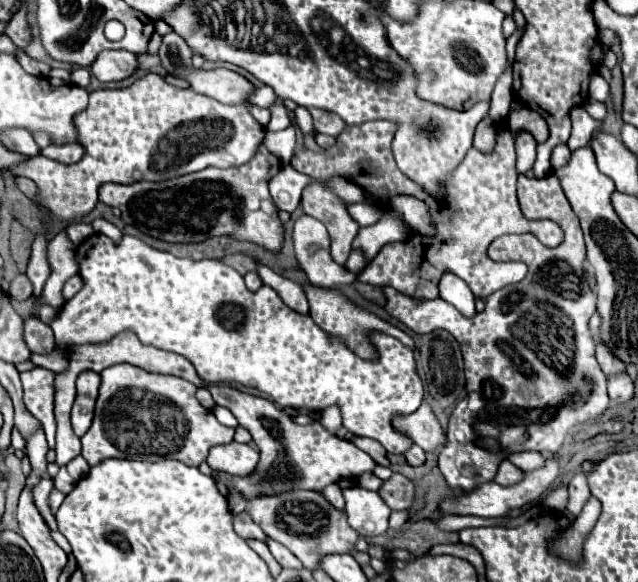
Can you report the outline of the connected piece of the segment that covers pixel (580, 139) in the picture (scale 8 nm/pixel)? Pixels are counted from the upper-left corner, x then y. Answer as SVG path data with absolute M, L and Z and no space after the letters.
M577 106L577 110L573 110L573 130L567 146L571 151L587 146L587 142L591 142L593 132L601 130L601 126L603 126L601 120L591 118L583 106Z

